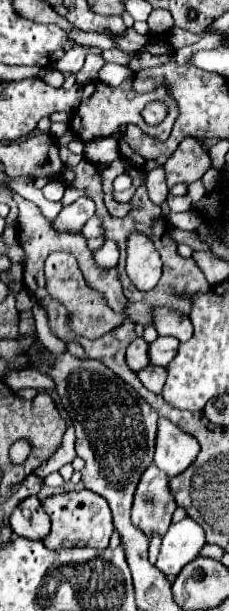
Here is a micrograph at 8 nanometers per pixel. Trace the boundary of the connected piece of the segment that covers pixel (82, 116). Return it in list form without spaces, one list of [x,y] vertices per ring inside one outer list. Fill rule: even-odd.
[[[92,81],[92,83],[84,85],[84,93],[82,93],[82,101],[80,101],[80,105],[78,105],[78,111],[74,111],[74,115],[72,115],[72,119],[70,119],[70,129],[74,131],[74,135],[76,135],[78,139],[82,139],[82,141],[94,141],[94,139],[100,139],[100,137],[110,137],[110,135],[114,135],[120,125],[134,123],[134,125],[138,125],[146,135],[150,135],[159,141],[165,141],[169,137],[177,117],[177,105],[168,94],[168,89],[166,89],[164,85],[157,87],[154,91],[140,94],[132,89],[132,81],[124,81],[124,83],[118,85],[118,87],[110,87],[110,85],[104,85],[104,83],[100,83],[100,81]],[[86,89],[94,89],[94,93],[92,93],[88,99],[86,99]],[[150,101],[161,101],[168,108],[166,117],[157,126],[150,126],[142,121],[142,109],[144,109]]]

